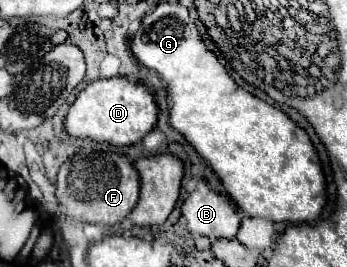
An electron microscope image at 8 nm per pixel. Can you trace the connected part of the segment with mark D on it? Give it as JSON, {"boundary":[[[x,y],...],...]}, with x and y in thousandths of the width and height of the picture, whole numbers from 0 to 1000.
{"boundary":[[[357,288],[294,296],[259,311],[225,348],[184,446],[184,491],[213,521],[265,521],[282,536],[300,528],[334,551],[363,551],[392,543],[438,491],[450,431],[455,401],[421,318],[380,311]]]}

